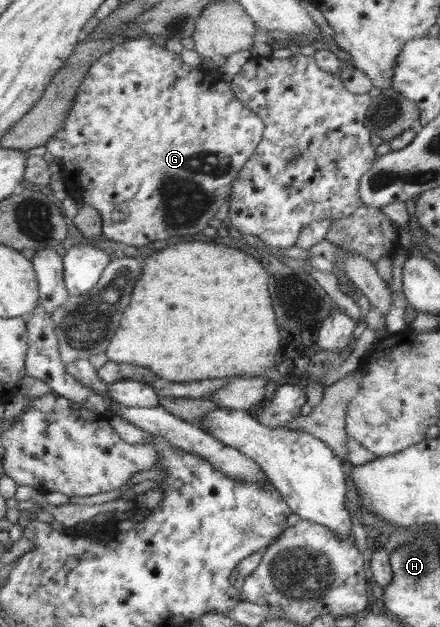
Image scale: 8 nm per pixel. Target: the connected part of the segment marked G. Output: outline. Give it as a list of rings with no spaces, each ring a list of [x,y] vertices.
[[[138,37],[122,40],[112,50],[103,54],[98,61],[94,61],[88,74],[83,78],[79,93],[76,94],[75,105],[65,120],[63,129],[51,138],[46,149],[56,159],[60,159],[62,178],[67,192],[80,206],[94,206],[103,214],[103,234],[114,242],[122,242],[128,246],[146,246],[150,242],[168,240],[172,236],[194,236],[200,234],[210,220],[220,212],[220,208],[230,202],[234,182],[239,180],[239,174],[244,166],[251,161],[252,156],[259,148],[265,133],[265,122],[247,103],[240,100],[239,95],[232,90],[231,83],[225,82],[222,75],[217,76],[202,72],[202,68],[190,66],[183,61],[181,53],[176,54],[164,46],[154,44],[151,39]]]

